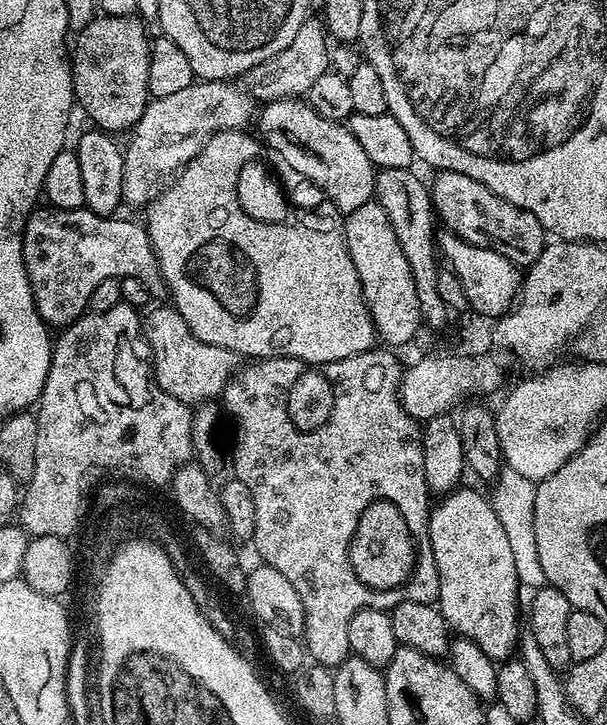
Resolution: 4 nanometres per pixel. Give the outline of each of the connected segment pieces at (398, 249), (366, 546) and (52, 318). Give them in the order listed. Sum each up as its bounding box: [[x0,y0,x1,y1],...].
[[343,202,422,345],[348,500,416,591],[22,206,168,330]]

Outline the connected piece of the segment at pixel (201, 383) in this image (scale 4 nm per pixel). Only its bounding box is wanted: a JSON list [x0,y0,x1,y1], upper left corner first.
[142,306,237,406]

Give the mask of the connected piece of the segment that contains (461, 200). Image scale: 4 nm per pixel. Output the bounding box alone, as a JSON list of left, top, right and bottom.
[430,171,546,266]

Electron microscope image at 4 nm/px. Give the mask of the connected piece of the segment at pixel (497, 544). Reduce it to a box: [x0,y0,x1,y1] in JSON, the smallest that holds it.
[428,487,522,662]

